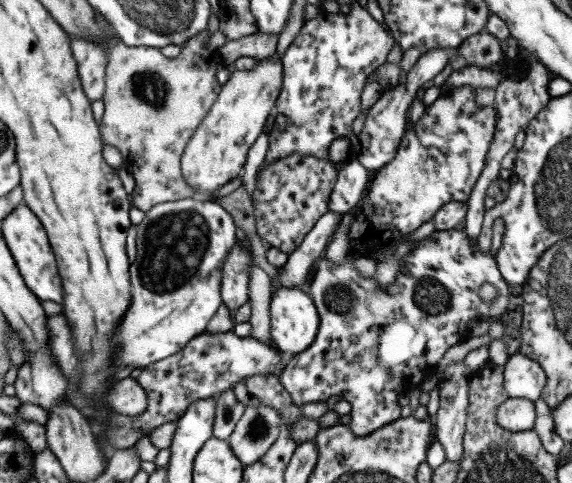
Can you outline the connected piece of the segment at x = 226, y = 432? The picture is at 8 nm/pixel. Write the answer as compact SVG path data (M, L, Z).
M232 389L214 395L213 399L216 401L216 416L212 427L212 436L227 440L233 433L239 418L244 414L246 406L237 401Z

